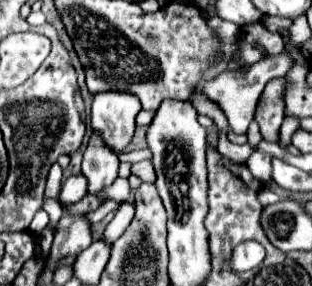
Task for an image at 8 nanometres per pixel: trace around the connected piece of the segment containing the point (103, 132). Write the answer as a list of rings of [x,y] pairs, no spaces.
[[[103,92],[93,96],[93,130],[99,132],[107,146],[123,154],[135,134],[135,116],[141,110],[133,94]]]

